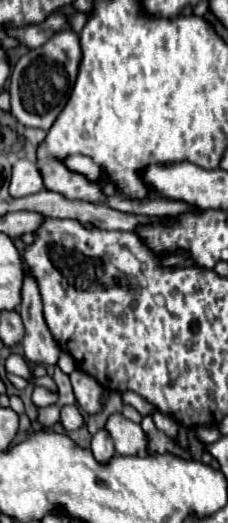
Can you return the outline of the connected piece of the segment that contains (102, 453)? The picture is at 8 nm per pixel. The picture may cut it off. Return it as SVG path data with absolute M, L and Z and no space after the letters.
M98 429L98 433L92 437L92 445L90 449L94 451L96 459L110 459L110 455L114 455L114 443L112 437L106 429Z

